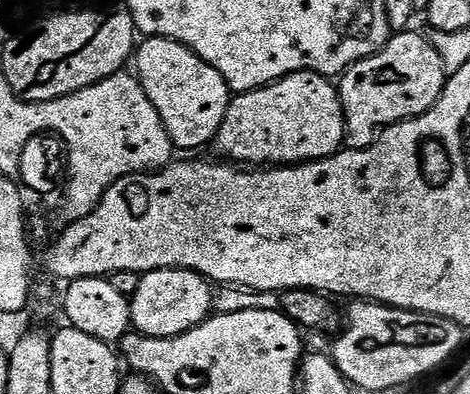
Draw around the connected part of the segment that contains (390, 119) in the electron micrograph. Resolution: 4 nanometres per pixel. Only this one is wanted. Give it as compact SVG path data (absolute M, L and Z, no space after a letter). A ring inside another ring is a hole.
M396 32L376 54L349 66L338 78L344 113L344 140L349 150L364 150L385 128L426 113L440 99L446 75L431 41L413 32Z

